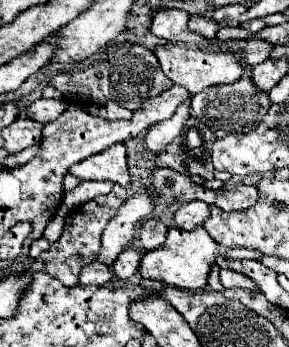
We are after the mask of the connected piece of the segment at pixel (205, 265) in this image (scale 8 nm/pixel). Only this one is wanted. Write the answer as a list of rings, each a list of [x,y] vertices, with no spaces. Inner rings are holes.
[[[197,226],[195,230],[179,230],[179,228],[169,228],[167,240],[161,246],[161,250],[147,252],[141,258],[139,272],[143,278],[153,278],[161,280],[165,284],[171,284],[175,288],[183,290],[201,290],[207,286],[207,278],[211,268],[217,264],[219,258],[219,244],[207,234],[203,226]]]

